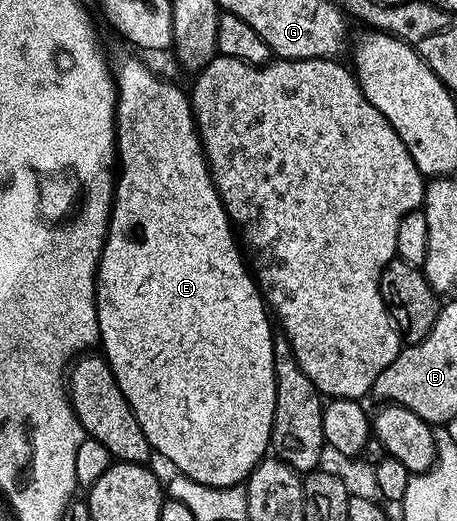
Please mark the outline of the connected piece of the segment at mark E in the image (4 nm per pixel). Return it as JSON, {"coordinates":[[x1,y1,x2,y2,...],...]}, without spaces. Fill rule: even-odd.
{"coordinates":[[124,59,121,61,120,68,115,68,114,71,114,82,116,84,116,154,118,156,118,174,114,179,112,212,108,218,108,232,104,238,104,248,100,254,100,264,96,270,96,316,98,317,98,329,100,330,99,346,102,348,102,354,107,359,110,369,118,381,118,389,122,389,122,393,134,413,134,417,138,417,138,425,142,425,142,433,146,433,148,443,152,446,153,452,157,456,161,455,162,458,169,459,176,466,175,470,179,474,190,477,196,484,201,483,207,487,234,487,243,484,250,472,260,464,260,460,269,454,272,442,274,389,276,388,276,382,274,381,274,357,272,356,274,332,272,332,273,324,270,322,270,311,264,302,264,296,260,294,260,289,255,278,253,278,249,268,246,266,246,259,242,254,241,248,238,246,238,239,234,234,232,222,228,219,226,209,222,205,219,193,216,191,208,163,204,159,204,146,200,144,200,133,196,130,196,118,192,116,192,104,189,96,185,92,183,95,174,84,167,83,164,79,159,79,146,64,139,63,136,59]]}

